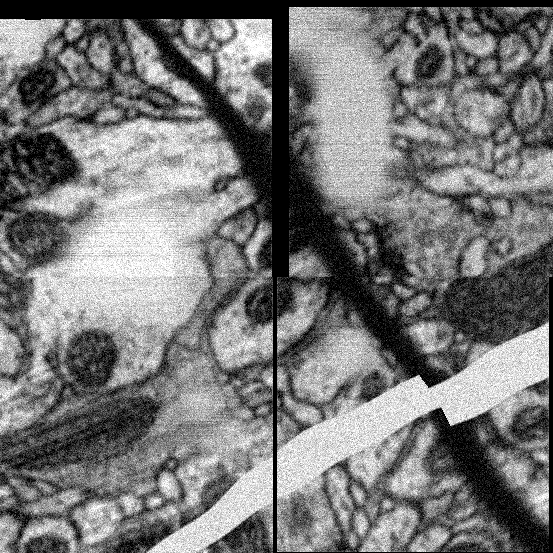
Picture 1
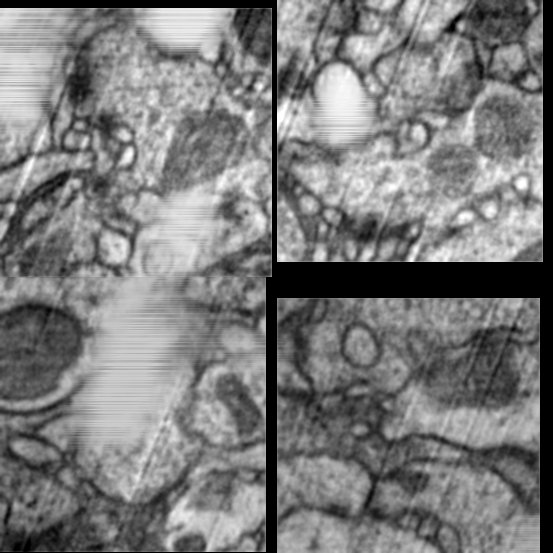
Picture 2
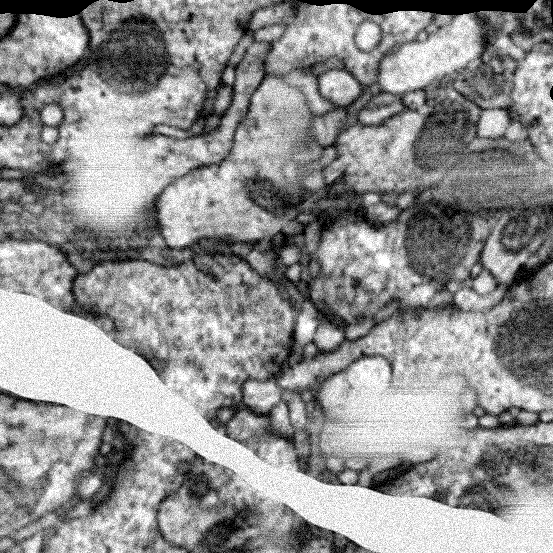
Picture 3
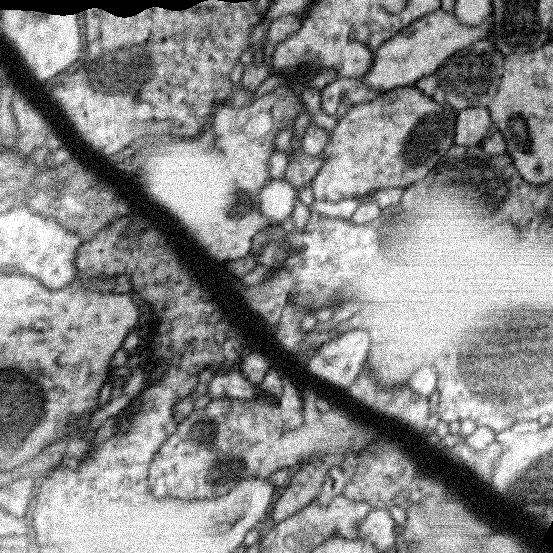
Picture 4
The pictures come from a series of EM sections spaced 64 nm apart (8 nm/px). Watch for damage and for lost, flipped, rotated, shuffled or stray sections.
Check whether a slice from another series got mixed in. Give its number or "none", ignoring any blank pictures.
1

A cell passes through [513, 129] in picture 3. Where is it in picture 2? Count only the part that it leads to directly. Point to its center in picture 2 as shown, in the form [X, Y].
[529, 82]

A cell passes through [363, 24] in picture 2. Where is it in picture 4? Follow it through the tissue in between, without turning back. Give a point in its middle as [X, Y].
[314, 143]

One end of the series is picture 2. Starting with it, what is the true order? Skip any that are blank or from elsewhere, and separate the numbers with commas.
2, 4, 3

